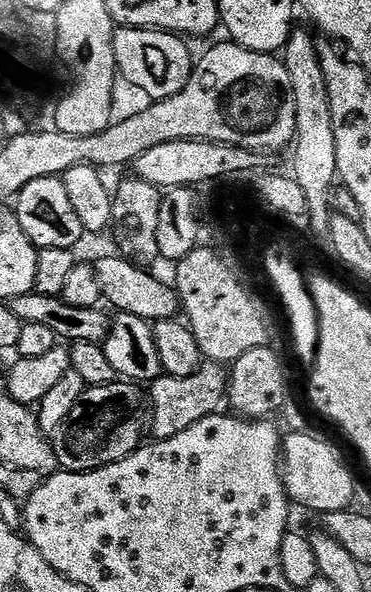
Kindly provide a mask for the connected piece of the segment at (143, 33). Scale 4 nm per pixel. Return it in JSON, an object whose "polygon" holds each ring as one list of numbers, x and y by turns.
{"polygon":[[118,27,113,34,117,71,132,85,147,90,155,102,171,98,187,86,193,73,195,56,184,42,180,35,156,28]]}

